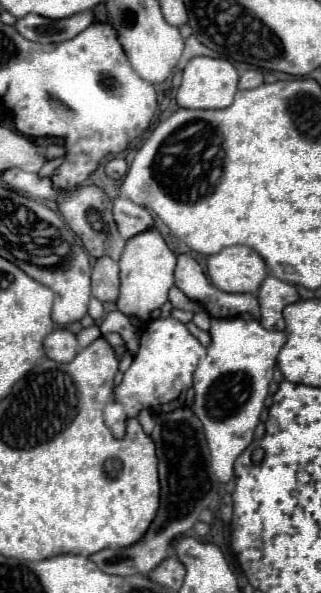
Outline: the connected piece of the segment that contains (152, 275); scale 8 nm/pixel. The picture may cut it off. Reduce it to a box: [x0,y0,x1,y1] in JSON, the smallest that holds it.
[116,227,176,321]

